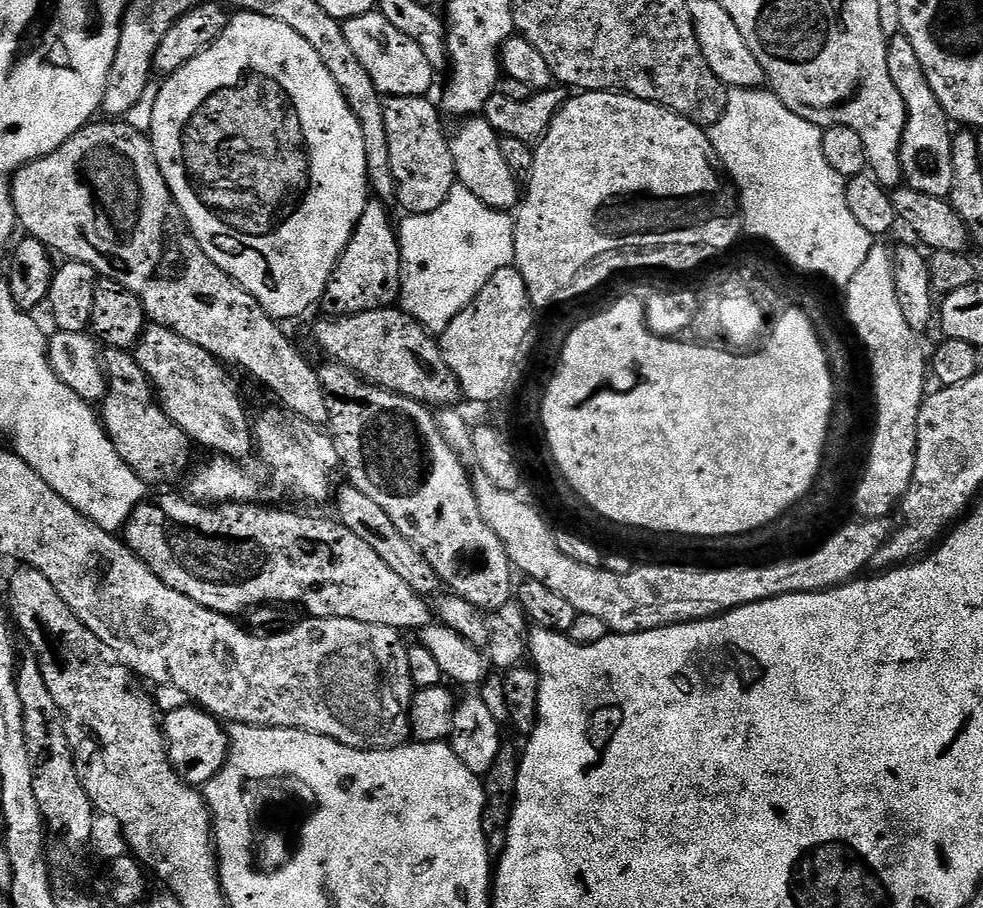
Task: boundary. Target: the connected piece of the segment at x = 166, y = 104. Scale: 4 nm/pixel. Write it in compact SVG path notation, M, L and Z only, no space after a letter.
M241 12L233 15L229 19L224 33L209 48L202 50L202 54L198 54L193 60L186 62L186 66L182 66L182 70L178 70L160 84L158 102L154 102L154 122L152 123L150 139L154 154L158 158L158 166L162 170L162 178L166 178L166 186L170 186L170 194L176 199L176 204L180 207L180 212L188 224L188 229L192 231L193 238L198 242L198 246L202 246L206 258L210 258L210 262L214 262L214 266L218 266L231 280L241 284L277 321L285 322L284 320L290 319L291 316L300 316L311 304L317 303L319 305L321 303L324 291L328 288L328 283L332 277L332 271L336 269L340 255L344 253L354 234L358 218L362 218L362 210L369 202L370 189L368 171L366 170L366 146L362 142L362 126L358 126L346 98L342 98L342 90L338 90L338 82L334 82L334 78L330 78L330 70L326 70L326 66L322 66L322 58L318 58L318 54L314 54L314 50L310 47L310 42L306 42L306 38L294 34L294 30L290 30L290 26L282 26L282 22L274 22L274 18L262 18L262 14Z

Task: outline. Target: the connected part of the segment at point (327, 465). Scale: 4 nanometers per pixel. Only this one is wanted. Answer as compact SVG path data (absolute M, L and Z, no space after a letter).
M276 408L255 417L255 451L258 456L260 452L265 466L272 471L273 478L282 487L289 488L294 495L312 504L320 504L328 495L328 499L333 495L332 475L341 467L336 441L321 425L312 424L293 412Z

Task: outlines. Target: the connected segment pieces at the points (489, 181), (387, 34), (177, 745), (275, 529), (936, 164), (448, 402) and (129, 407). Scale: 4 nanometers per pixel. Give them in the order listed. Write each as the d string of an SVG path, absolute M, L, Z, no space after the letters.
M480 114L465 119L461 124L464 125L450 136L452 166L459 187L470 190L474 198L500 212L515 209L522 199L522 184L506 162L501 137L496 135L490 122L486 122Z
M379 10L343 21L342 27L346 42L350 42L354 54L362 61L362 66L366 66L366 74L374 78L374 86L378 86L385 97L422 96L431 93L434 73L430 62L426 62L421 48L415 42L410 42L410 38L406 38L402 30L390 26L390 22L382 18Z
M199 706L169 708L163 713L164 739L168 742L168 757L174 770L193 786L203 786L224 769L230 751L225 725Z
M181 494L181 496L156 496L154 498L152 496L137 505L130 514L128 523L122 529L122 539L138 559L146 562L146 566L150 566L150 570L154 574L158 574L158 578L162 578L162 582L166 586L186 594L194 602L219 612L221 616L236 618L241 615L239 612L246 611L245 613L247 613L249 610L255 610L261 606L301 604L308 611L305 613L309 617L318 620L322 618L350 618L354 622L390 626L397 630L405 630L404 628L419 630L433 623L434 612L430 607L429 601L425 597L418 595L410 586L406 586L406 582L402 582L402 578L398 578L398 574L394 574L394 570L390 570L390 566L386 566L386 562L382 562L382 558L378 558L378 554L374 554L374 550L370 550L370 546L366 546L366 542L362 542L362 538L356 537L355 534L350 534L350 530L346 530L344 524L337 522L335 519L332 519L333 521L315 520L312 516L299 516L296 512L283 512L280 508L259 508L260 506L256 502L246 504L201 504L184 494Z
M899 34L889 39L886 66L890 69L890 82L898 86L898 94L902 94L902 102L906 102L908 111L908 122L900 147L900 161L904 171L903 183L922 194L948 198L954 186L952 157L954 128L948 115L942 110L938 98L934 98L930 82L926 82L926 70L922 70L922 62L910 38Z
M399 306L375 308L362 314L320 320L312 328L316 344L329 361L354 370L364 380L409 396L429 406L456 406L462 400L458 378L446 366L437 337Z
M105 347L102 363L108 390L102 401L104 409L100 408L98 415L122 460L148 486L160 484L163 480L176 480L180 475L183 477L193 463L194 445L164 412L164 407L156 398L152 381L146 378L142 366L138 366L135 355L122 348Z

